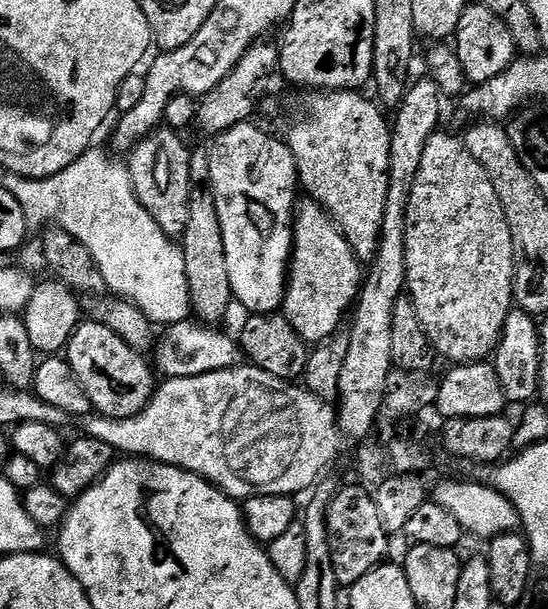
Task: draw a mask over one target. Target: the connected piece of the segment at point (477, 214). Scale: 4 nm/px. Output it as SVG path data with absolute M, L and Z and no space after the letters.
M445 132L433 134L424 148L424 160L420 160L420 172L416 172L416 184L412 186L406 233L406 284L430 343L441 357L443 354L451 358L451 363L461 364L480 362L493 355L515 305L515 273L514 234L488 172L459 135L457 138Z

